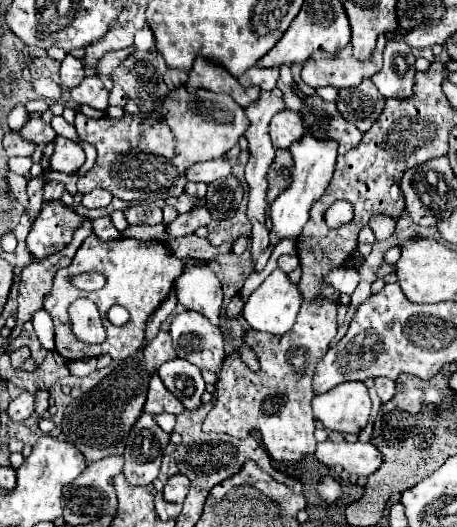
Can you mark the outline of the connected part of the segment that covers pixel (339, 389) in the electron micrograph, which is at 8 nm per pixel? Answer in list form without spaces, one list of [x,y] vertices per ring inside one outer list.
[[[340,383],[312,399],[314,417],[330,431],[360,433],[370,417],[370,395],[364,383]]]

